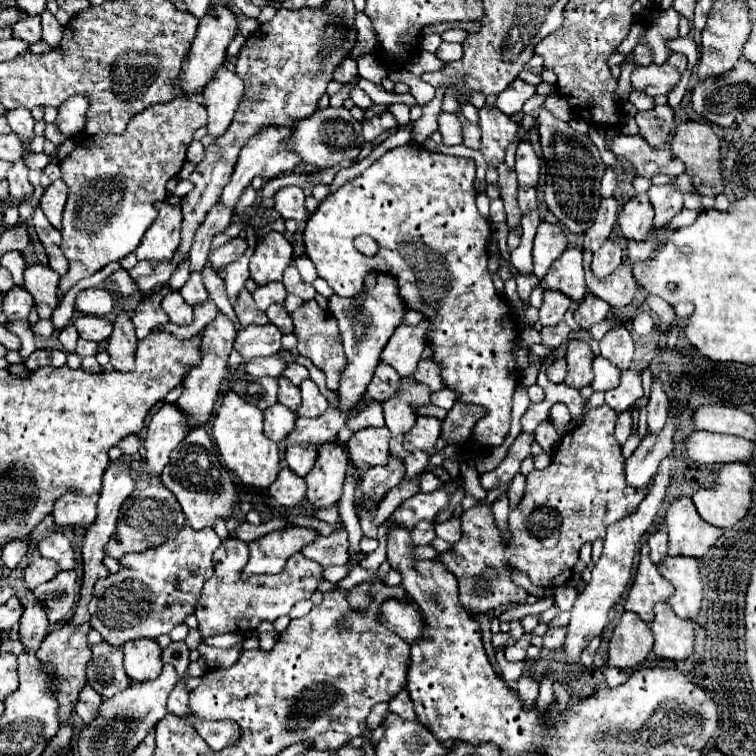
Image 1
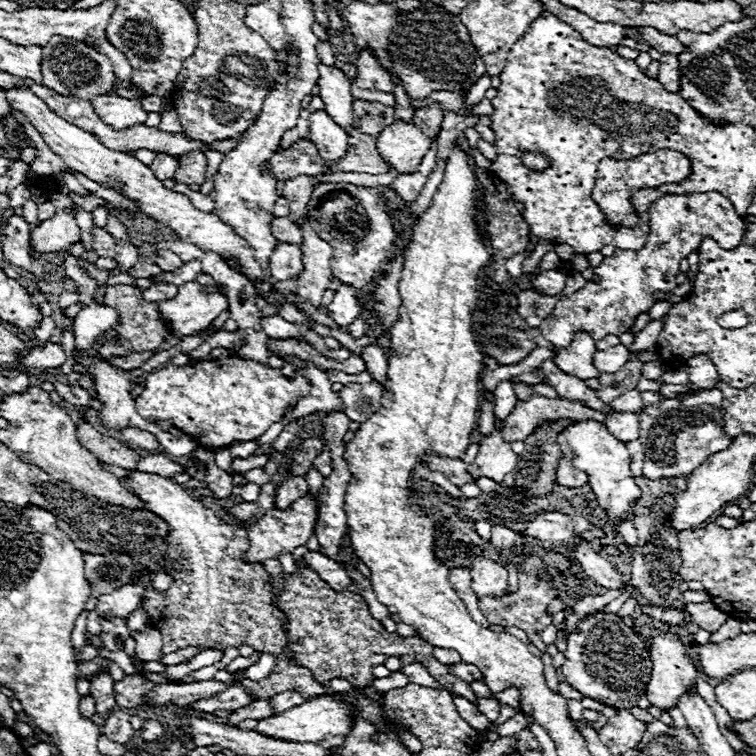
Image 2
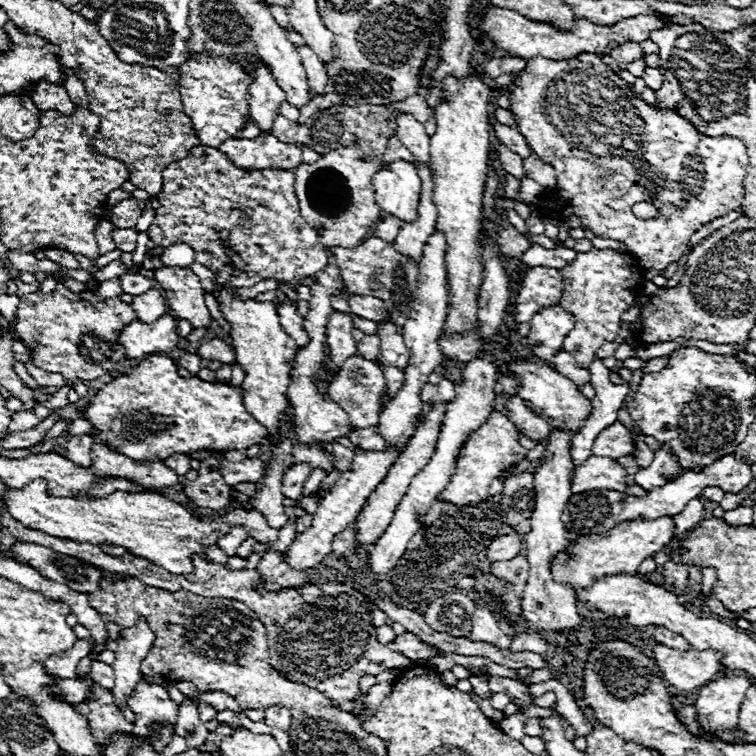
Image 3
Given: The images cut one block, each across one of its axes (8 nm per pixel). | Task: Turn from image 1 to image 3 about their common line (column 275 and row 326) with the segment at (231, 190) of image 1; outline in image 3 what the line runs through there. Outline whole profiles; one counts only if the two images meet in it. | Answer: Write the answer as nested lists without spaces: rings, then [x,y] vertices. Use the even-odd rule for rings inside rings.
[[[166,314],[154,320],[154,324],[142,324],[140,320],[134,320],[130,328],[122,330],[122,336],[118,342],[126,350],[126,358],[144,358],[144,354],[170,354],[176,350],[178,334],[176,334],[176,320]]]

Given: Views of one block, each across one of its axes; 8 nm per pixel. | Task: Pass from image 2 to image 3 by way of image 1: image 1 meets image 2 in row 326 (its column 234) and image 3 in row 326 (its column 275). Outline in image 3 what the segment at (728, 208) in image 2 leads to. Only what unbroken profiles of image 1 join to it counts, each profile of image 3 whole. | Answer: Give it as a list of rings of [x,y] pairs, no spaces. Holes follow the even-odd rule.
[[[596,250],[578,254],[574,262],[560,268],[564,278],[562,308],[574,314],[576,324],[564,340],[564,350],[570,352],[580,366],[588,368],[594,360],[594,352],[604,344],[612,342],[620,332],[620,318],[629,308],[629,296],[636,298],[636,286],[640,284],[640,272],[636,258],[630,252]]]

